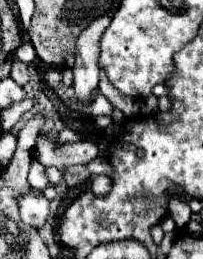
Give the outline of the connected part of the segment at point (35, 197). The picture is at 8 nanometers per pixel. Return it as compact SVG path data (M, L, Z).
M29 191L25 195L17 197L17 205L19 205L19 213L21 213L21 221L33 225L35 229L39 229L49 215L49 201L45 199L43 191Z

